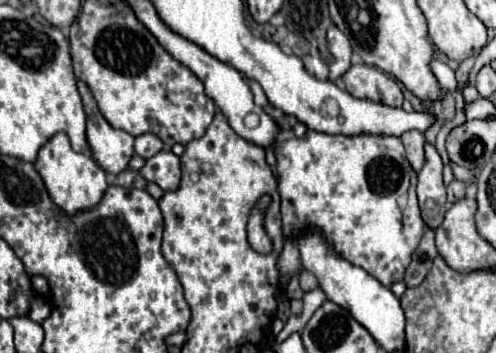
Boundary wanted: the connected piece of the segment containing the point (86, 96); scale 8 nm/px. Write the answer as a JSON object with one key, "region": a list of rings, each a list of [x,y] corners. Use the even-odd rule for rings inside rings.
{"region":[[[82,80],[76,82],[86,110],[86,140],[92,158],[102,170],[118,176],[122,170],[128,168],[128,162],[134,156],[134,136],[124,130],[112,128],[100,114],[90,88]]]}

